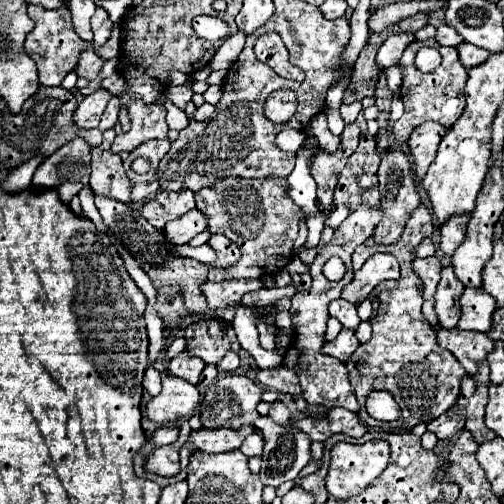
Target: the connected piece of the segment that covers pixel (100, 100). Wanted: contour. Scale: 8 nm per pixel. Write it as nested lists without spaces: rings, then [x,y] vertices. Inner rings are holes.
[[[98,88],[96,92],[92,92],[90,96],[86,96],[80,106],[74,112],[74,122],[78,128],[94,128],[100,122],[100,116],[108,104],[108,100],[112,98],[112,94],[104,88]]]

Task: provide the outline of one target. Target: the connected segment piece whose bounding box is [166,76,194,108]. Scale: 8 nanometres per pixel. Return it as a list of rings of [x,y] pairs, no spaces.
[[[187,76],[187,82],[184,85],[179,86],[169,86],[166,91],[166,97],[172,101],[178,108],[184,108],[188,102],[192,100],[192,88],[191,84],[193,79]]]

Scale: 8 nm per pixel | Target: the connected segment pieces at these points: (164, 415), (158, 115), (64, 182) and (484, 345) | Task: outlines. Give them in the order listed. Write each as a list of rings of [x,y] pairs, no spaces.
[[[160,354],[150,358],[152,358],[152,366],[162,376],[162,392],[160,396],[152,398],[146,404],[146,416],[158,426],[182,424],[196,412],[200,404],[200,392],[196,390],[194,384],[170,376],[166,372],[166,362],[160,360]]]
[[[142,100],[128,104],[128,114],[132,128],[128,132],[118,132],[116,140],[112,142],[112,152],[120,154],[122,150],[132,152],[140,144],[148,140],[162,140],[168,136],[166,124],[166,110],[160,104],[144,104]]]
[[[80,136],[48,156],[34,172],[34,188],[56,188],[60,200],[68,204],[90,178],[90,146]]]
[[[438,328],[438,344],[450,350],[470,376],[486,362],[490,350],[494,350],[494,340],[484,332],[464,332],[464,330],[444,330]]]

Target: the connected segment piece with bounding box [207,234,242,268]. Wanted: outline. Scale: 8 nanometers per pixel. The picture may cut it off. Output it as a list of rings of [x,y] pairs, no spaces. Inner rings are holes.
[[[222,234],[212,235],[207,243],[218,251],[216,268],[232,268],[238,262],[238,256],[242,256],[238,252],[238,246],[234,242],[226,240],[226,236],[222,236]]]

